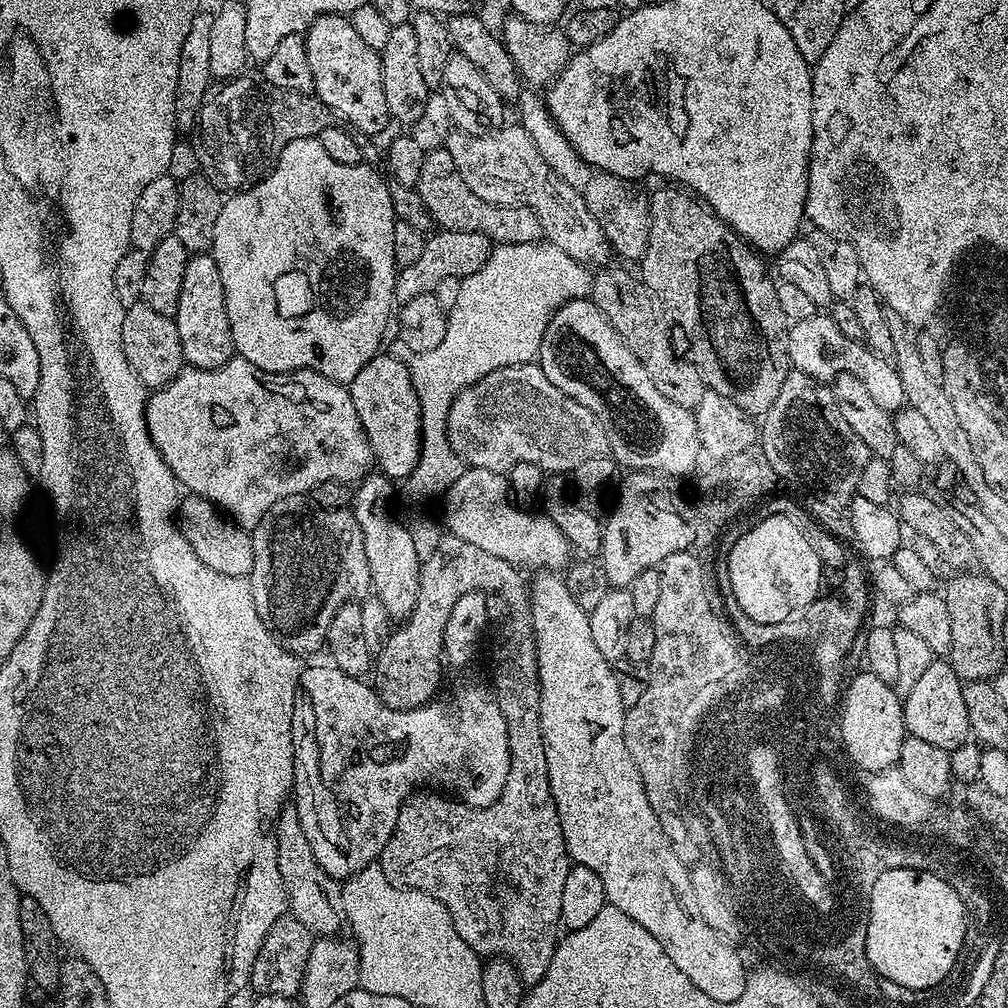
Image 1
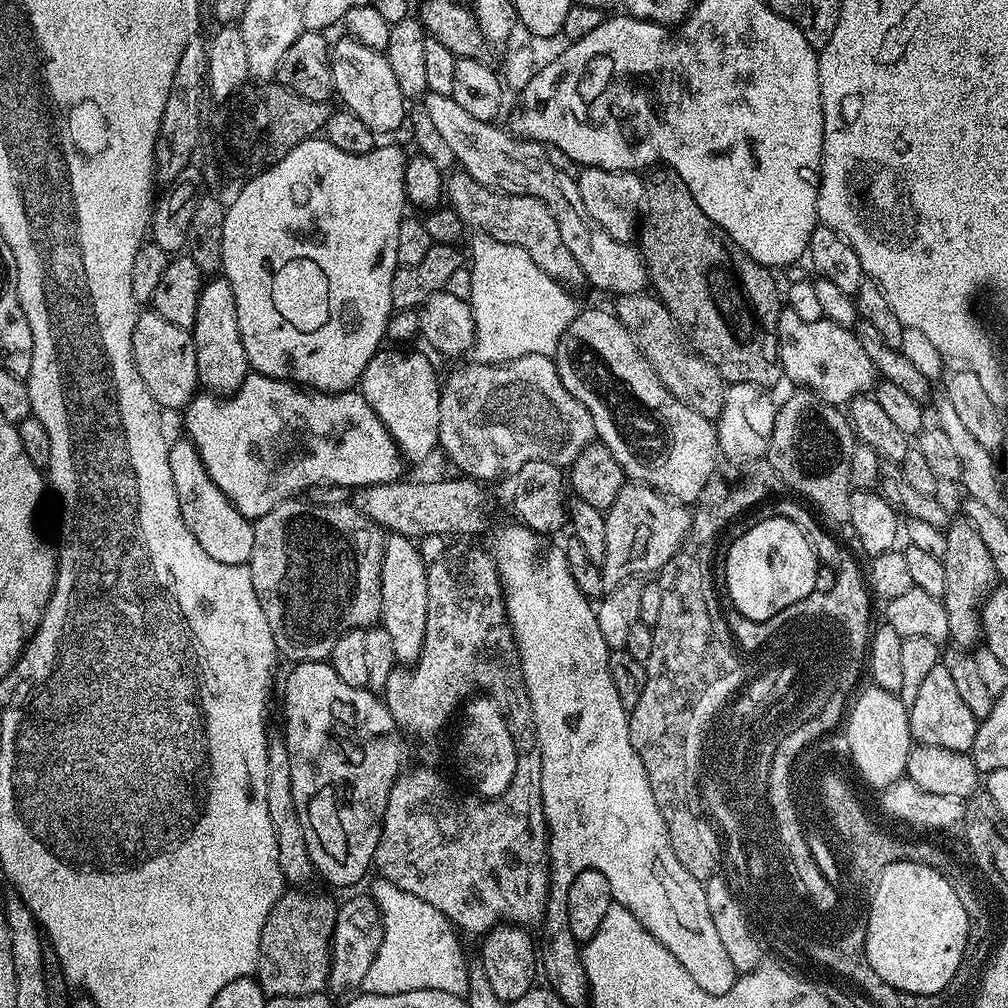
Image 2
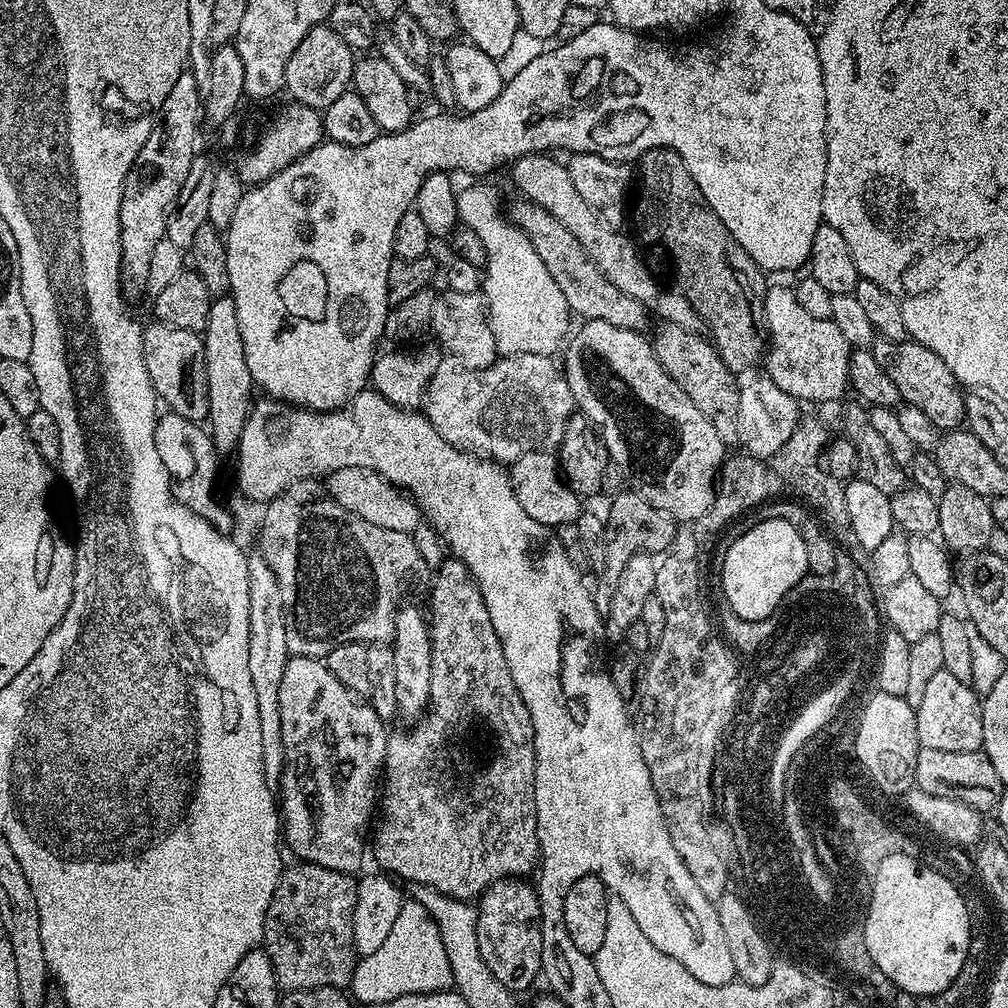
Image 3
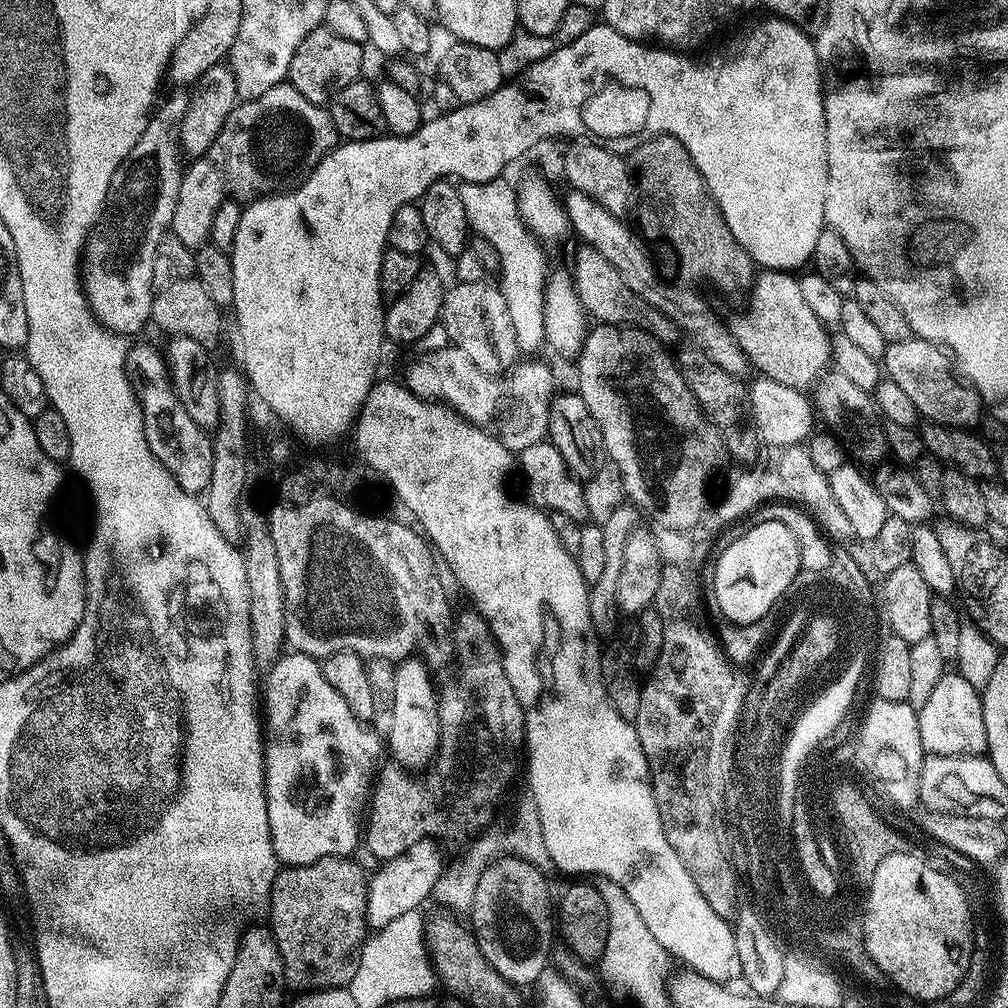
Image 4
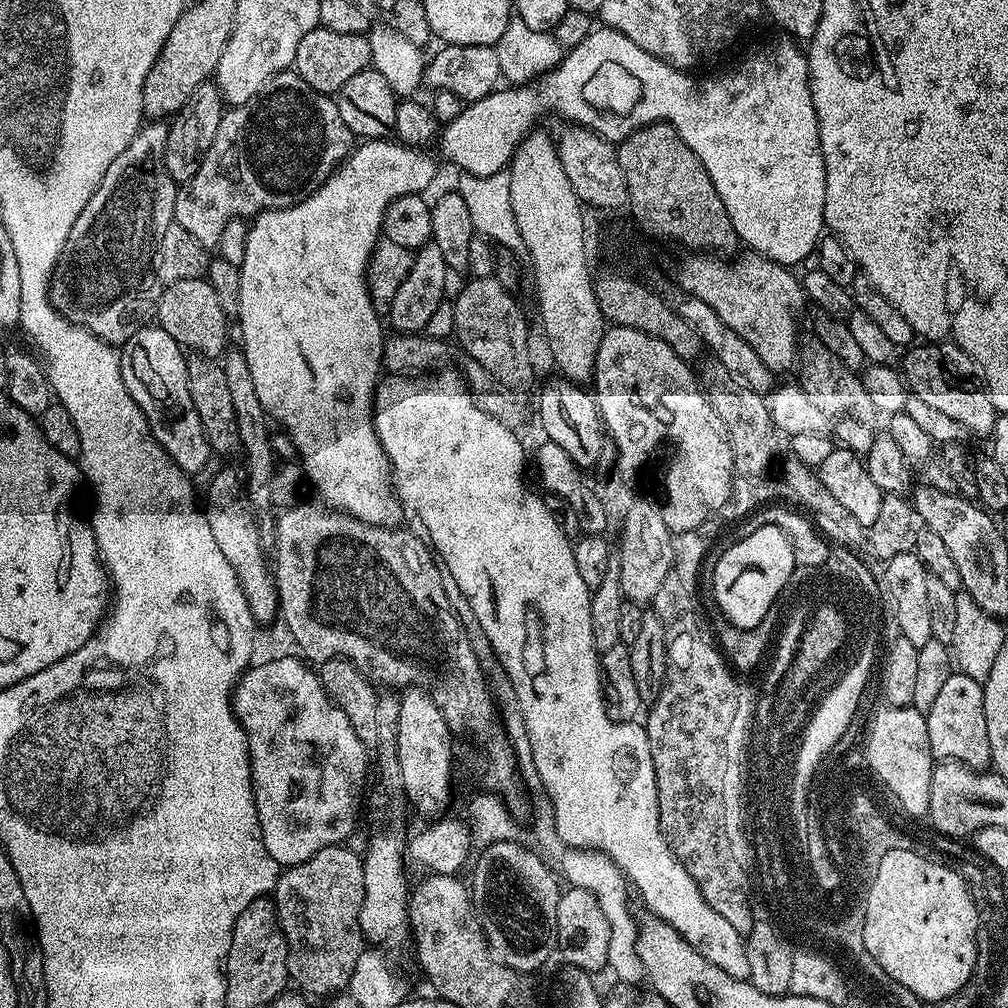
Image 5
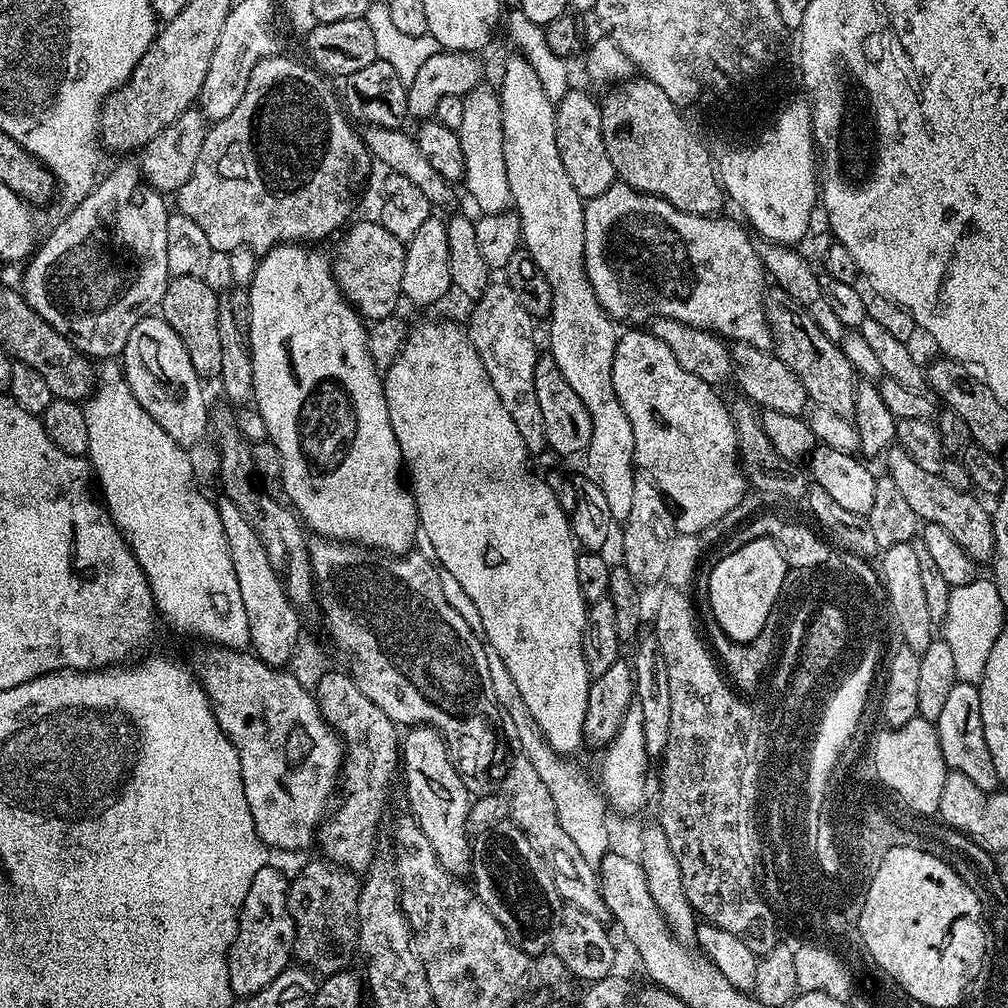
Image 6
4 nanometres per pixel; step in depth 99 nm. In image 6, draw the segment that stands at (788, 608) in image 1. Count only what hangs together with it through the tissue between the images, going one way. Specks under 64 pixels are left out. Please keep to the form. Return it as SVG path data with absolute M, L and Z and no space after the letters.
M772 539L747 542L746 546L717 562L710 575L709 604L718 625L730 639L738 643L750 643L758 638L771 608L781 599L782 582L789 576L785 554Z

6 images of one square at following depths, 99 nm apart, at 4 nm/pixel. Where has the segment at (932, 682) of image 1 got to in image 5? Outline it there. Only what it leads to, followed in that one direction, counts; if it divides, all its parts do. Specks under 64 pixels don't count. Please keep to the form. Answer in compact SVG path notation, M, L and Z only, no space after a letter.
M953 671L938 693L934 706L927 712L928 733L933 757L937 761L953 760L967 768L988 770L992 768L990 734L986 734L986 710L984 709L984 685L970 678L965 672Z

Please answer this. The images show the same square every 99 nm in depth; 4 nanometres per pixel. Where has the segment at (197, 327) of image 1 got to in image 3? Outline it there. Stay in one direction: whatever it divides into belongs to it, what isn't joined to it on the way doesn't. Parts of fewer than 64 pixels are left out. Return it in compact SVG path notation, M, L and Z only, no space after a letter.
M220 294L210 306L210 318L204 331L206 354L206 386L208 387L208 418L210 435L217 453L235 453L240 447L242 430L254 407L254 381L246 366L246 350L242 346L242 330L238 330L238 310L231 295Z

